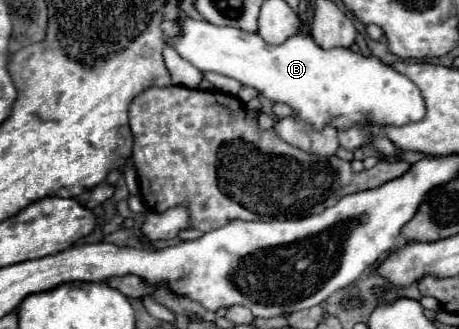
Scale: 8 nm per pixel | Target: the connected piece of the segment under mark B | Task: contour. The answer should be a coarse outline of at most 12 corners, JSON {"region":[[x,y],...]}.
{"region":[[203,19],[161,31],[199,71],[315,129],[425,117],[413,81],[301,31],[281,45]]}

